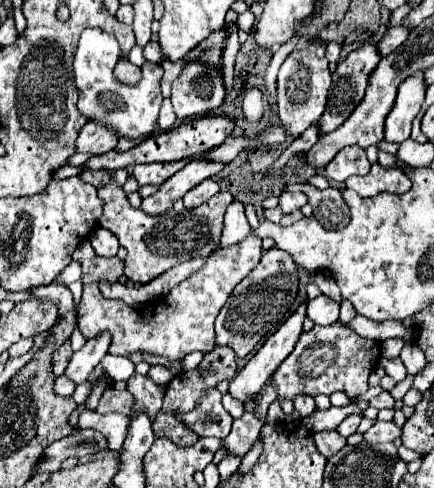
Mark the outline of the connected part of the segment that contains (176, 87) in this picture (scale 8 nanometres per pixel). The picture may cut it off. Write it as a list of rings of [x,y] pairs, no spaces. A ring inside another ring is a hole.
[[[193,58],[183,64],[179,78],[171,88],[171,102],[177,118],[191,120],[199,114],[213,112],[225,98],[223,72],[217,66]]]

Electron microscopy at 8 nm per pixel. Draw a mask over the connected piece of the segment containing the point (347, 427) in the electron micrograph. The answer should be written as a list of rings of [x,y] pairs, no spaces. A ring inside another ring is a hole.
[[[351,414],[351,416],[347,416],[347,418],[337,426],[337,432],[339,432],[343,438],[349,438],[351,434],[355,434],[355,432],[357,432],[359,422],[361,422],[361,416]]]

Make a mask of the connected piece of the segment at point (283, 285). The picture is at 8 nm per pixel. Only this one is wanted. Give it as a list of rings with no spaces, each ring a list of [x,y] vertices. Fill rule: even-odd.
[[[279,248],[265,250],[261,254],[259,266],[247,278],[243,278],[239,286],[235,286],[231,298],[217,316],[219,322],[227,322],[225,346],[229,346],[237,358],[245,358],[257,344],[267,340],[281,326],[281,322],[287,320],[297,298],[297,286],[299,274],[293,258]]]

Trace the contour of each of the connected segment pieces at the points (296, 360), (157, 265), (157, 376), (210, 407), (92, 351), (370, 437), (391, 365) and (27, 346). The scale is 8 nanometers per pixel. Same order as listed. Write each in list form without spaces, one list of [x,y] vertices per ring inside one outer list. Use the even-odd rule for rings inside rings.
[[[341,322],[331,326],[313,326],[313,330],[303,332],[295,344],[295,350],[283,360],[283,364],[273,374],[279,398],[289,398],[285,394],[333,394],[345,392],[349,398],[357,398],[367,392],[367,378],[377,366],[379,344],[375,340],[361,338],[351,328]]]
[[[113,180],[109,186],[101,188],[99,198],[103,200],[103,214],[99,218],[101,228],[113,232],[119,238],[119,244],[127,248],[127,258],[125,258],[125,276],[133,282],[147,284],[149,280],[157,278],[159,274],[167,272],[171,266],[191,260],[195,256],[209,256],[215,246],[221,240],[221,230],[223,230],[223,214],[227,206],[233,202],[233,196],[229,192],[219,192],[213,196],[209,202],[193,208],[193,210],[183,210],[175,214],[175,210],[167,210],[165,214],[145,214],[139,208],[133,208],[123,192]]]
[[[151,366],[149,368],[149,378],[153,378],[155,382],[159,382],[161,386],[167,386],[171,382],[173,374],[167,368],[163,368],[163,366]]]
[[[217,388],[207,390],[197,400],[197,406],[191,412],[177,412],[175,414],[187,428],[191,428],[199,438],[215,436],[215,438],[227,438],[231,432],[231,414],[221,404],[221,392]]]
[[[101,332],[99,336],[87,340],[87,344],[71,356],[69,366],[65,370],[65,376],[69,380],[73,380],[75,384],[85,382],[85,378],[89,378],[89,374],[93,372],[93,368],[107,354],[109,344],[111,344],[111,334],[109,332]]]
[[[379,420],[363,436],[367,442],[393,442],[395,438],[401,436],[401,428],[397,428],[395,422],[381,422]]]
[[[395,358],[395,360],[381,360],[379,362],[383,368],[385,368],[385,372],[391,376],[391,378],[395,378],[397,382],[401,382],[405,376],[407,376],[407,370],[405,370],[405,366],[403,366],[403,362],[399,360],[399,358]]]
[[[33,338],[19,340],[19,342],[15,342],[15,346],[9,348],[9,356],[23,356],[23,354],[27,354],[31,350],[31,346],[33,346]]]

